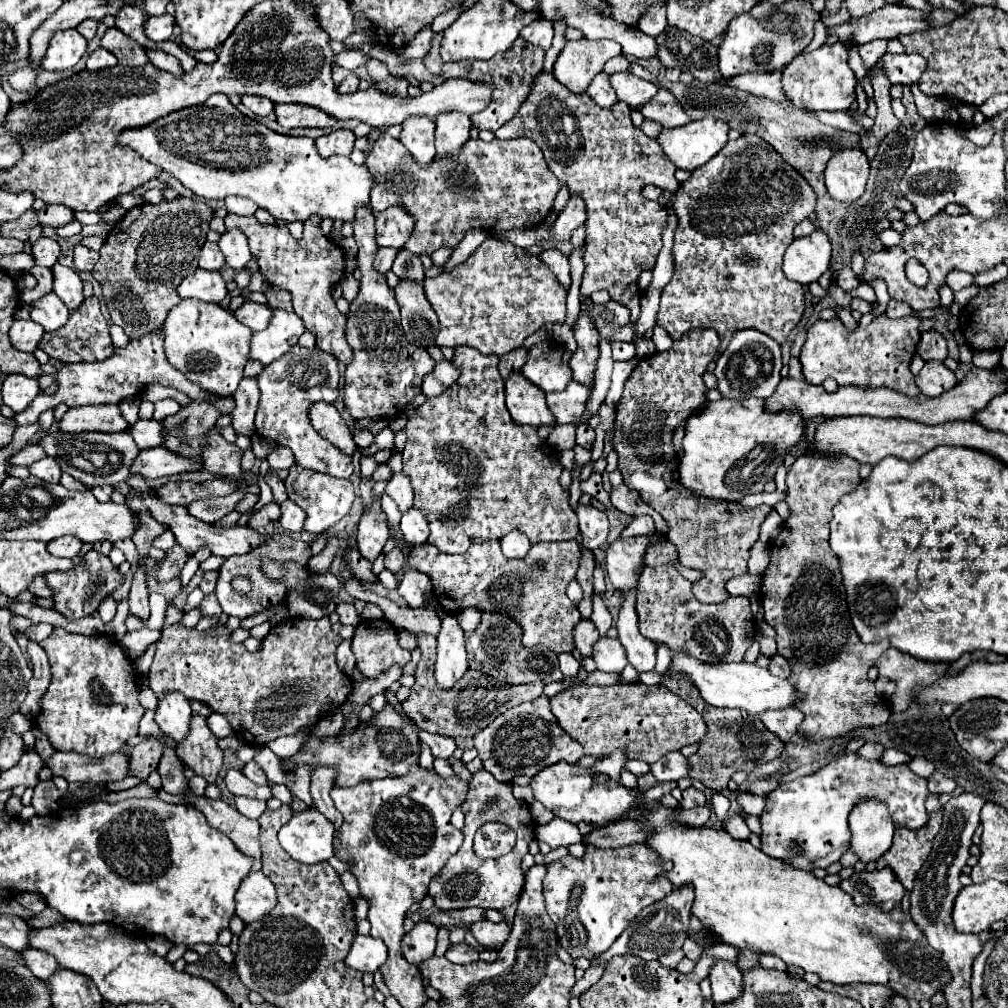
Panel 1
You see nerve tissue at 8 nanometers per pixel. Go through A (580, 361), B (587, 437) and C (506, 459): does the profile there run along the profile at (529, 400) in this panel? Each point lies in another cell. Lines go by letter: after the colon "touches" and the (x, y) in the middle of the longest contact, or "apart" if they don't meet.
A: apart
B: apart
C: touches (510, 413)

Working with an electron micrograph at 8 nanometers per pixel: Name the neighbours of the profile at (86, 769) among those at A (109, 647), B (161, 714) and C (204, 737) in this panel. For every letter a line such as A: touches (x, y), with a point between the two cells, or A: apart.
A: touches (88, 757)
B: apart
C: apart

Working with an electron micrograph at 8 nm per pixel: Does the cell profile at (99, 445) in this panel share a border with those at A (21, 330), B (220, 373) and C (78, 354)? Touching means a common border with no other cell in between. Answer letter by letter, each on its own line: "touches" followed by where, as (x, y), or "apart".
A: apart
B: apart
C: apart

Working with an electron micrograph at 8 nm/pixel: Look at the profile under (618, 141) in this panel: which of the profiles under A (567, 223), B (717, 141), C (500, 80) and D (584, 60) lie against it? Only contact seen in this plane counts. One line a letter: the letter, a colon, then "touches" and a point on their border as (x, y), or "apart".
A: touches (585, 205)
B: touches (664, 153)
C: touches (521, 104)
D: touches (566, 86)

